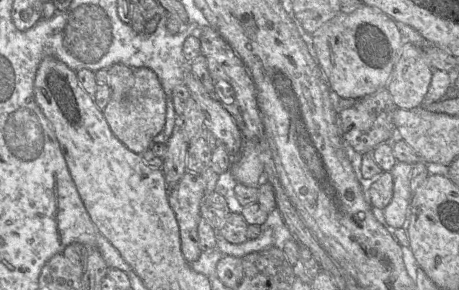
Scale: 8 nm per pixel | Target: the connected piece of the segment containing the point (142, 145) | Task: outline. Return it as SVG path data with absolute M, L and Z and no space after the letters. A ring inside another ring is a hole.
M149 68L133 69L134 84L129 91L113 91L102 111L112 133L132 152L141 155L151 148L153 138L163 132L166 96L157 75Z

